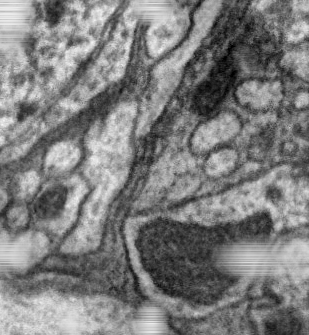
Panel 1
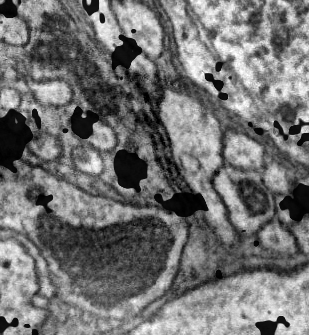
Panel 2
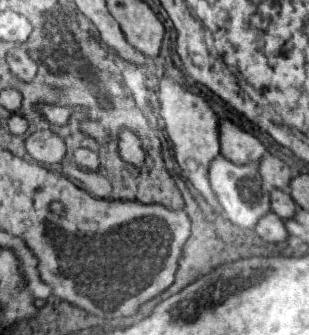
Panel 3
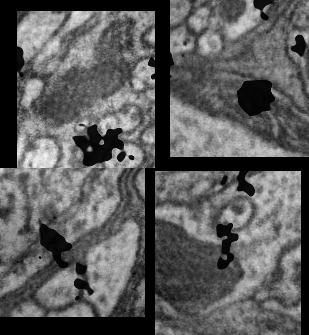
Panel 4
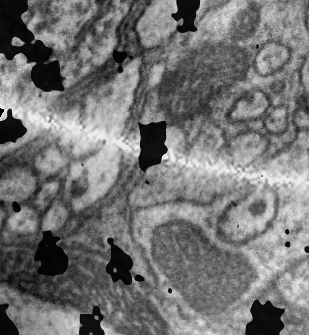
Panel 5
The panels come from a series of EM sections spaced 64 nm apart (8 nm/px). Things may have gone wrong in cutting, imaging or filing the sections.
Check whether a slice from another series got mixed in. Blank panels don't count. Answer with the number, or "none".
none

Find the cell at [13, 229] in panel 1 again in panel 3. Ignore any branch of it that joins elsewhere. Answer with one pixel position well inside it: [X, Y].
[280, 202]

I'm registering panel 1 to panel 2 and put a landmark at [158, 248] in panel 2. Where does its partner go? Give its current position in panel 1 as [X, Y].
[150, 248]

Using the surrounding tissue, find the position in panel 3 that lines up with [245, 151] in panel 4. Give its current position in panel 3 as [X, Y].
[232, 330]

